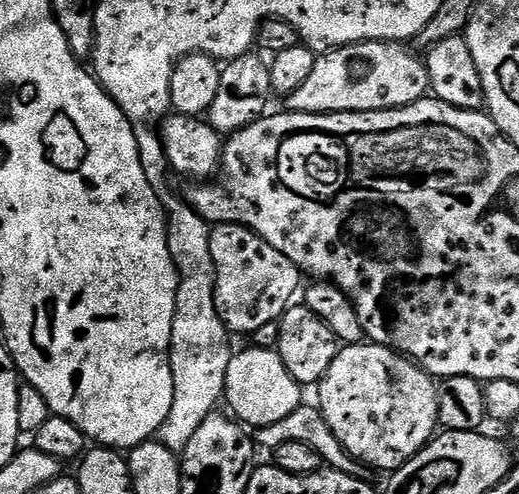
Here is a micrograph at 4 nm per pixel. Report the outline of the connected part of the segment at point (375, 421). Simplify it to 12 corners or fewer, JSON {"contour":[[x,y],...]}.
{"contour":[[347,344],[317,387],[333,436],[394,472],[437,433],[437,382]]}

